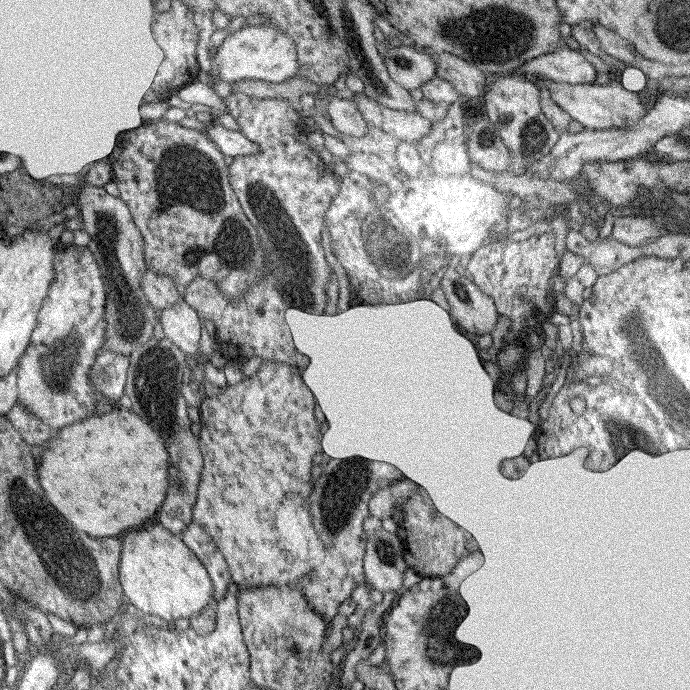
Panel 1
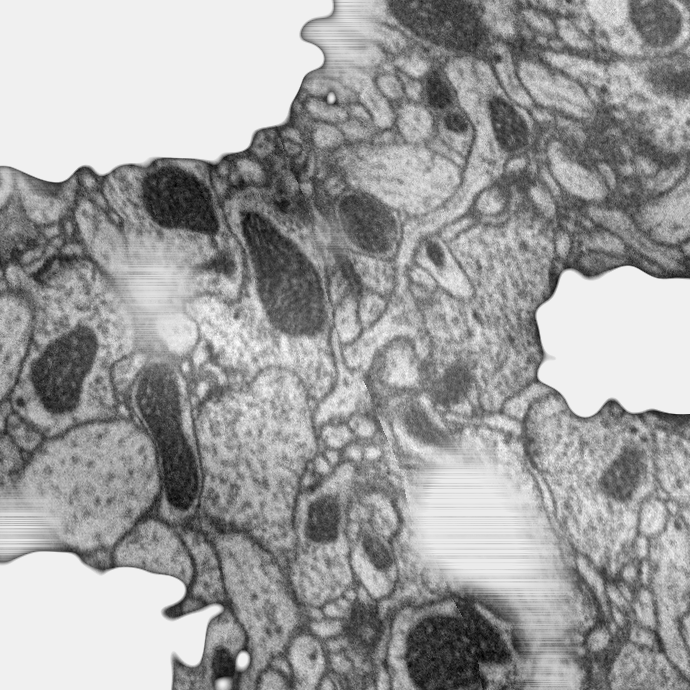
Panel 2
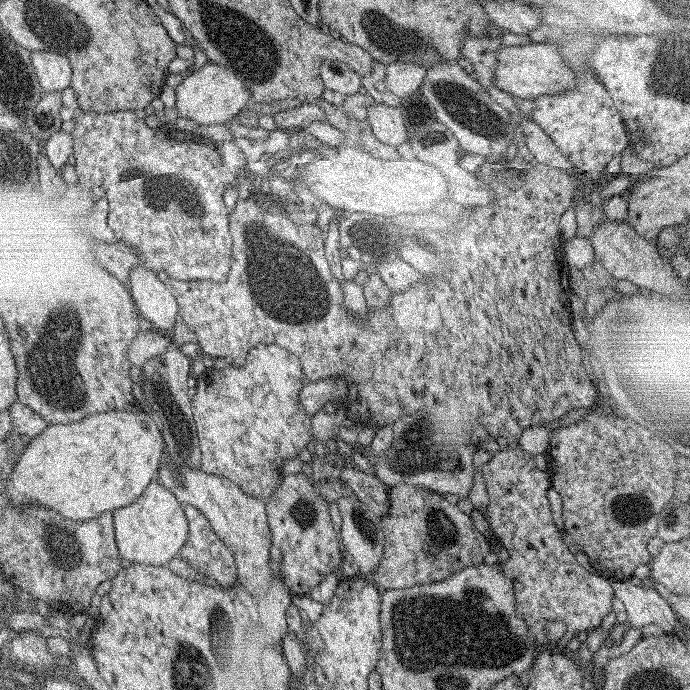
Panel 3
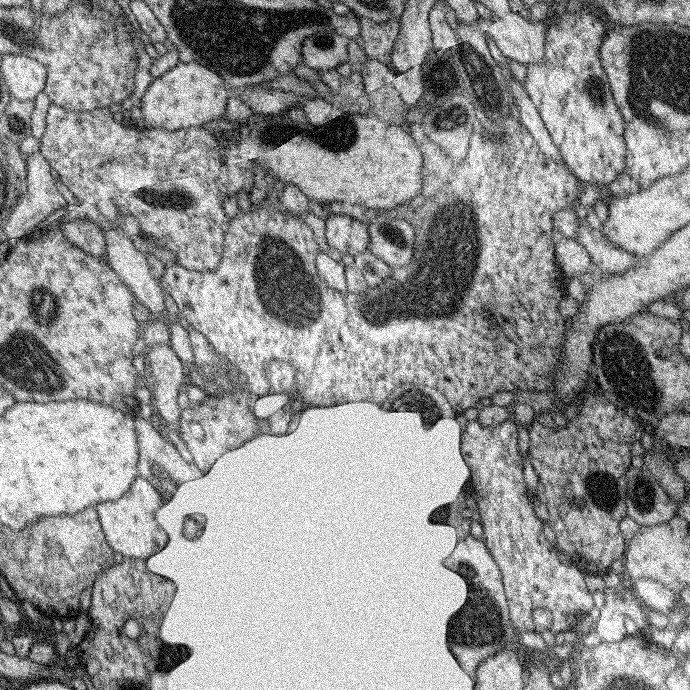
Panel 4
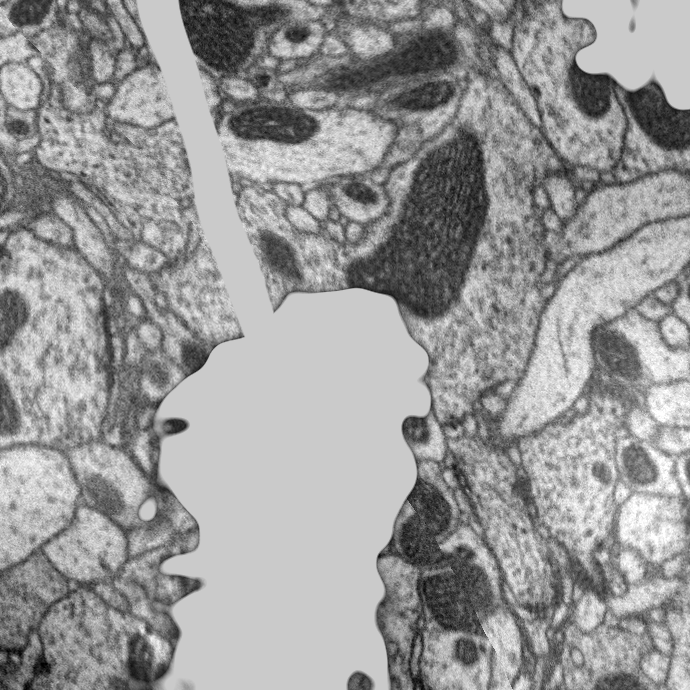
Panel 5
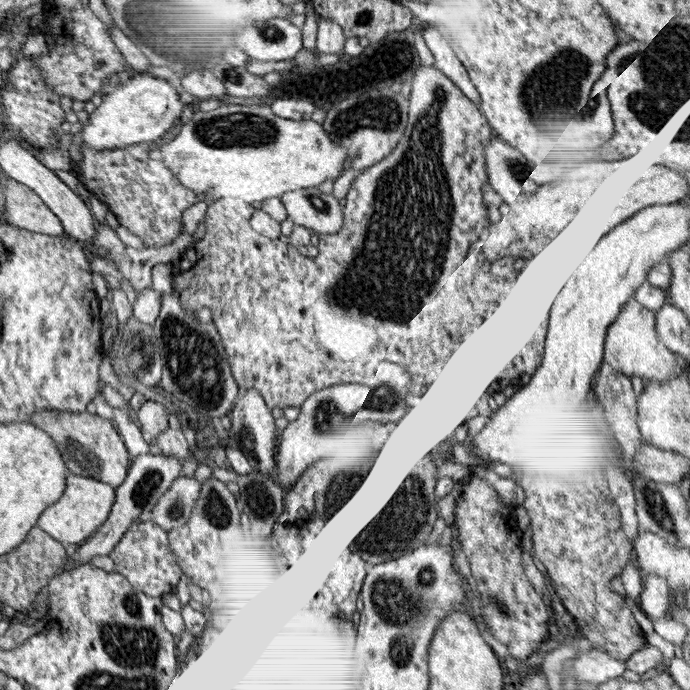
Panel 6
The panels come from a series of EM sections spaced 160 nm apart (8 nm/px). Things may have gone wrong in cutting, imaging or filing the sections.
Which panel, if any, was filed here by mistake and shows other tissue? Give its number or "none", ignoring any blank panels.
none

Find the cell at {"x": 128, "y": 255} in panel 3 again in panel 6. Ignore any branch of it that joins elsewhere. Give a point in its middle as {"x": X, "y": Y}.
{"x": 27, "y": 212}

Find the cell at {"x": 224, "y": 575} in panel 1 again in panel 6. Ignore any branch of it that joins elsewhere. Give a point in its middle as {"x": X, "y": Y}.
{"x": 145, "y": 557}

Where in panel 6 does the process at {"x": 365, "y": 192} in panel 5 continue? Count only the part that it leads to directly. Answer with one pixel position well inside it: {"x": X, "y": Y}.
{"x": 309, "y": 207}

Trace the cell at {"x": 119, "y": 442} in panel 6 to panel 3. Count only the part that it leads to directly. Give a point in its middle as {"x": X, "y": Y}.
{"x": 241, "y": 522}

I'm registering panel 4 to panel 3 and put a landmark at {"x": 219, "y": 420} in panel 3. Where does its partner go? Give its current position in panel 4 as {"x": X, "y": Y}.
{"x": 226, "y": 441}

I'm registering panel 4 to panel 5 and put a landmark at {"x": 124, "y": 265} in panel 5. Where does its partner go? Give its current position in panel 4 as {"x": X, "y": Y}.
{"x": 141, "y": 262}

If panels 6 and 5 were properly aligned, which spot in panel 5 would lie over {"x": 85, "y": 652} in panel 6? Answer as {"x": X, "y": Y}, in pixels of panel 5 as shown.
{"x": 76, "y": 687}

